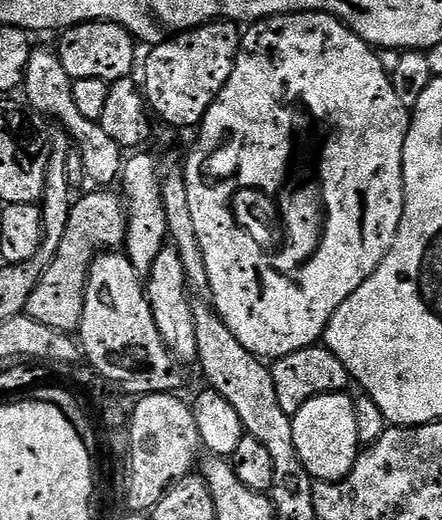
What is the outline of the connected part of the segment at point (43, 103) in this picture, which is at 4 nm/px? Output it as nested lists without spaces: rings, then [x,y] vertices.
[[[37,47],[26,66],[22,92],[28,95],[29,102],[27,101],[27,103],[33,113],[41,112],[42,115],[49,116],[49,121],[60,124],[79,148],[83,158],[85,177],[90,182],[92,180],[96,183],[93,185],[102,188],[112,186],[115,180],[117,183],[121,179],[126,159],[125,153],[122,151],[119,142],[110,138],[107,127],[90,118],[82,118],[82,114],[74,102],[72,82],[66,74],[66,70],[62,70],[59,55],[53,49],[51,52],[48,48]]]

